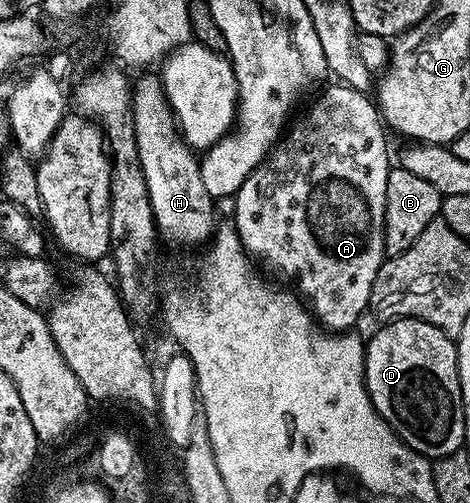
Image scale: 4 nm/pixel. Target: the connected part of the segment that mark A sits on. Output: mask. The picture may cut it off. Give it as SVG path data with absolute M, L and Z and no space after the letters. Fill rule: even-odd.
M340 82L334 83L334 85L334 88L327 89L326 92L323 93L322 96L310 106L309 113L307 113L297 125L294 123L292 127L290 127L288 131L282 135L281 139L277 141L273 151L265 157L265 161L247 177L247 179L243 182L243 186L239 186L237 195L232 201L232 204L234 203L234 216L231 217L231 220L237 229L239 238L243 242L245 251L249 253L250 257L252 257L254 261L260 262L262 265L265 263L266 266L269 267L273 272L282 272L282 274L285 275L289 280L297 280L297 285L295 285L296 291L300 293L300 295L307 301L307 307L309 311L313 313L318 324L329 330L349 330L354 327L353 323L355 323L361 315L366 315L369 306L369 299L371 298L371 286L375 286L375 274L379 274L379 266L385 261L385 259L387 259L385 254L385 207L387 206L387 198L385 195L387 194L387 178L389 177L391 161L389 161L389 148L387 145L385 145L385 132L387 133L387 128L381 119L381 114L376 103L374 103L374 101L370 99L366 93L361 92L357 88L351 88L349 85Z

